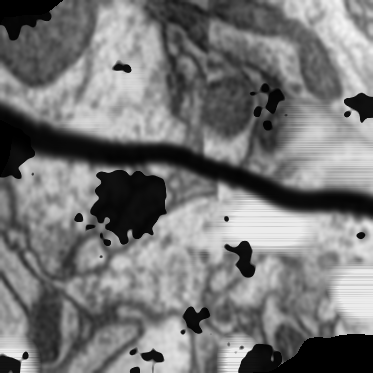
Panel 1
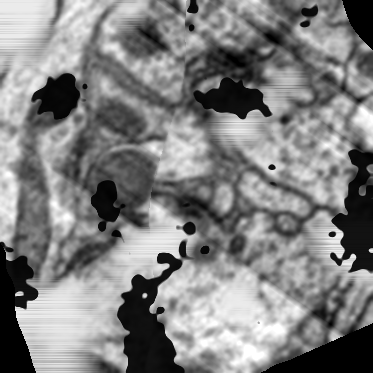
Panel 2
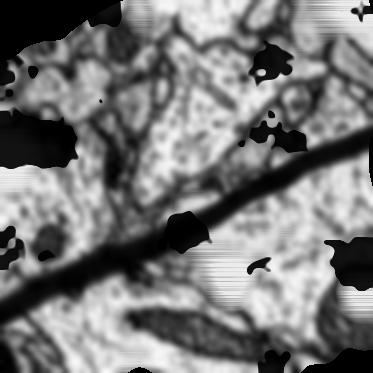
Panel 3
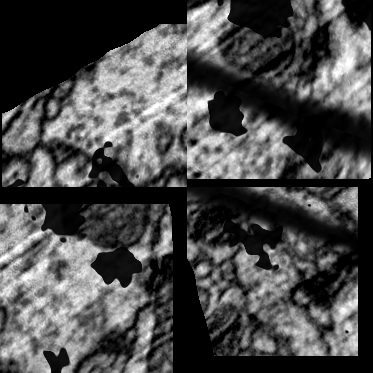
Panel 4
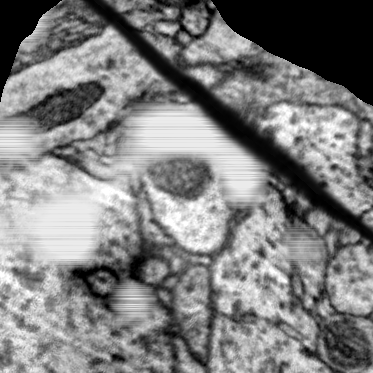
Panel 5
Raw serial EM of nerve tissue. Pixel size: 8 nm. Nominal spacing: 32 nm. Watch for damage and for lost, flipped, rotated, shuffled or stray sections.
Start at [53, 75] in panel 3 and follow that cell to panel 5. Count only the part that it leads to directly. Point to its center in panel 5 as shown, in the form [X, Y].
[359, 279]

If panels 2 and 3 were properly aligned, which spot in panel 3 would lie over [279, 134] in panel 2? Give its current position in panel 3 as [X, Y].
[199, 125]

